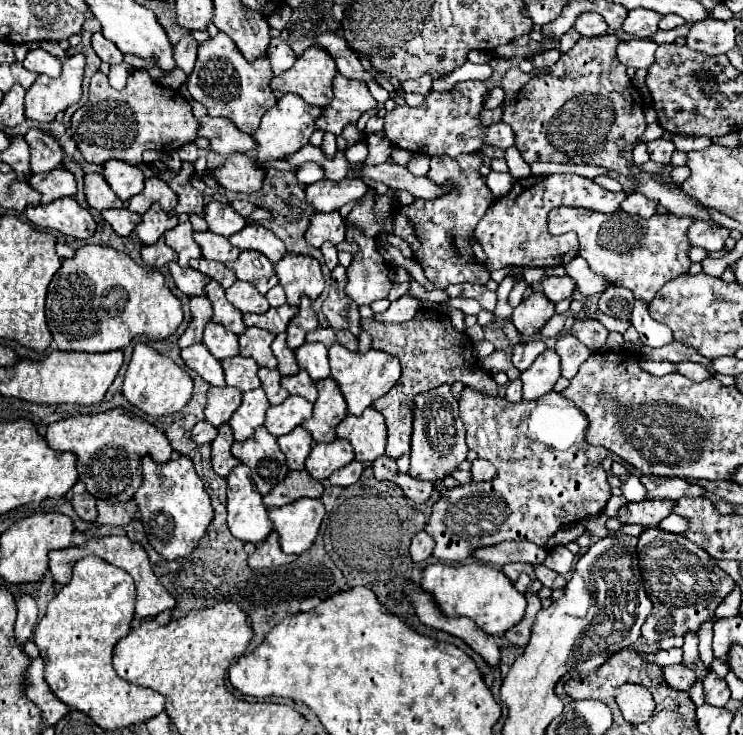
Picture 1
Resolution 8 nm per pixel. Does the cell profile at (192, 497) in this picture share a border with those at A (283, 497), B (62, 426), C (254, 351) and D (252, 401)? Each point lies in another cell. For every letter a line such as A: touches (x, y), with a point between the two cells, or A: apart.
A: apart
B: touches (142, 473)
C: apart
D: apart

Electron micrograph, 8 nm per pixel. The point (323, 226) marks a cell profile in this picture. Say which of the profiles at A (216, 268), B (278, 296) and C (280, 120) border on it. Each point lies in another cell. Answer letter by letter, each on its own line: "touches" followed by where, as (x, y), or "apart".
A: apart
B: apart
C: apart

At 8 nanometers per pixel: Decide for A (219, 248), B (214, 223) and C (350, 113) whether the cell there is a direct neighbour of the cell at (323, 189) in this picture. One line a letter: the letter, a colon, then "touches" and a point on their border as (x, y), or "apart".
A: apart
B: apart
C: apart

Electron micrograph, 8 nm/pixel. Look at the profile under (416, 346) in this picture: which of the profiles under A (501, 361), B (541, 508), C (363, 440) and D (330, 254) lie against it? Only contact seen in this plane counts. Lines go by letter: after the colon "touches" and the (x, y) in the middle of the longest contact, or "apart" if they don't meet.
A: touches (484, 370)
B: touches (480, 391)
C: touches (385, 425)
D: apart

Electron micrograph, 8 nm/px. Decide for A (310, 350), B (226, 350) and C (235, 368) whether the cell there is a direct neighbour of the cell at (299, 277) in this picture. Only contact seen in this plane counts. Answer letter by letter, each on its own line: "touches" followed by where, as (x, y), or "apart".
A: apart
B: apart
C: apart

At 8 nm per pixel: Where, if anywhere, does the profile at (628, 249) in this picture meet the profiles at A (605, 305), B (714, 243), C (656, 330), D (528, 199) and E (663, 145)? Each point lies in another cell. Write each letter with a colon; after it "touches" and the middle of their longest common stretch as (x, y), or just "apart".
A: touches (626, 288)
B: touches (687, 234)
C: touches (643, 299)
D: touches (570, 230)
E: apart

